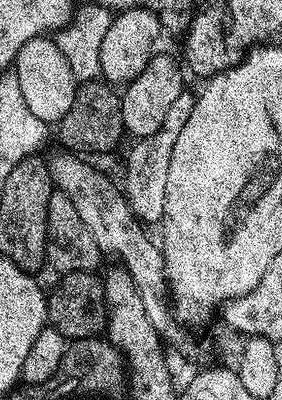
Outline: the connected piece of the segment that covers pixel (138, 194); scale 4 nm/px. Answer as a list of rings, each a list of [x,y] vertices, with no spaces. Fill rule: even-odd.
[[[183,92],[171,103],[171,108],[159,124],[159,132],[151,132],[151,136],[136,139],[129,150],[129,159],[125,162],[125,184],[123,193],[131,203],[133,214],[141,223],[160,223],[163,216],[163,203],[167,200],[167,168],[171,168],[171,152],[175,152],[175,140],[179,140],[179,132],[183,132],[183,124],[187,124],[187,116],[191,116],[195,98],[189,92]]]

